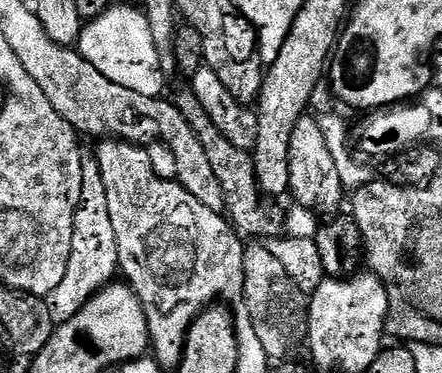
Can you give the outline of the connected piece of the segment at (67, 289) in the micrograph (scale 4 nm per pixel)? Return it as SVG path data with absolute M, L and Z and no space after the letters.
M78 152L77 166L79 167L79 195L75 199L75 211L69 228L71 259L67 263L67 275L63 275L63 283L59 283L54 293L43 302L49 320L54 323L66 321L92 295L93 289L106 281L118 268L117 244L107 219L103 191L98 185L91 183L88 152Z

